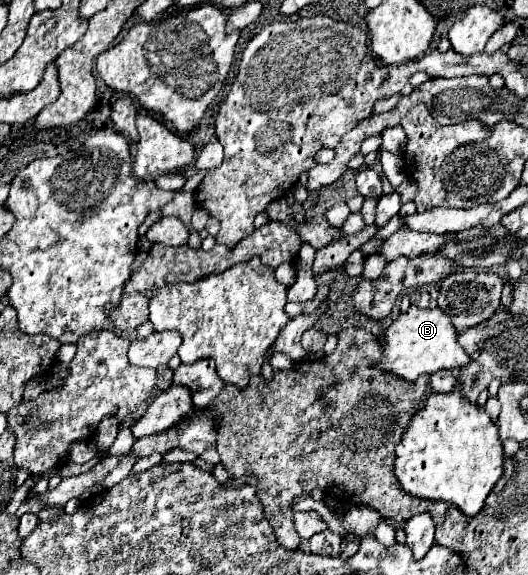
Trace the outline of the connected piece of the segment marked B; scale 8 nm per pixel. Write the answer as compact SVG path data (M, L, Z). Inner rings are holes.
M411 305L407 313L401 313L385 329L381 343L383 357L375 361L375 369L383 369L407 381L415 381L419 375L431 375L439 369L459 369L469 363L469 355L457 343L455 327L439 307L419 309Z

